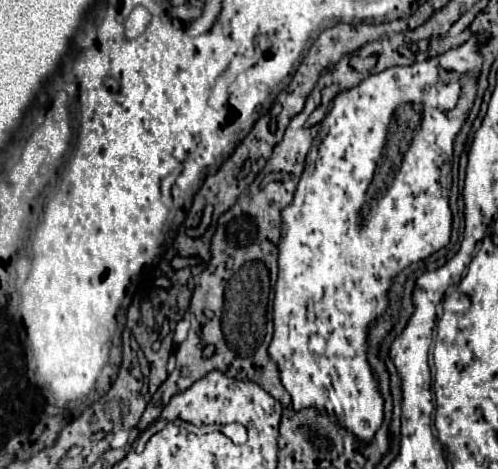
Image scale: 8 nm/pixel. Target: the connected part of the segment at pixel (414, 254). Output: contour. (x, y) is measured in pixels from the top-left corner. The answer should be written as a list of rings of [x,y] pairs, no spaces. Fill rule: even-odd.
[[[474,36],[466,44],[452,48],[434,60],[426,60],[424,64],[396,66],[372,74],[356,88],[339,93],[324,118],[328,132],[318,148],[318,162],[314,162],[314,166],[308,162],[292,204],[282,210],[284,226],[278,244],[280,272],[274,298],[274,338],[268,352],[280,368],[280,378],[292,396],[294,410],[316,406],[334,412],[362,442],[374,438],[374,432],[384,418],[384,402],[366,360],[366,330],[376,316],[388,308],[388,288],[392,286],[392,278],[408,264],[430,256],[450,242],[452,212],[448,208],[448,194],[452,180],[448,178],[452,142],[466,120],[466,116],[454,112],[454,108],[460,98],[468,102],[468,108],[474,102],[476,76],[482,66],[482,56],[478,52],[480,38],[482,36]],[[316,332],[324,334],[328,342],[328,352],[320,358],[310,354],[306,346],[308,338]]]

